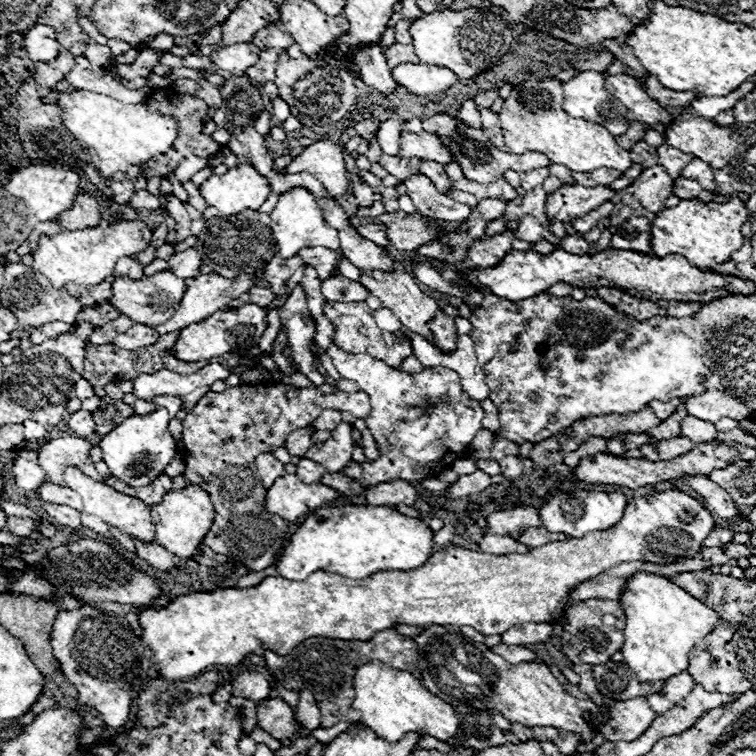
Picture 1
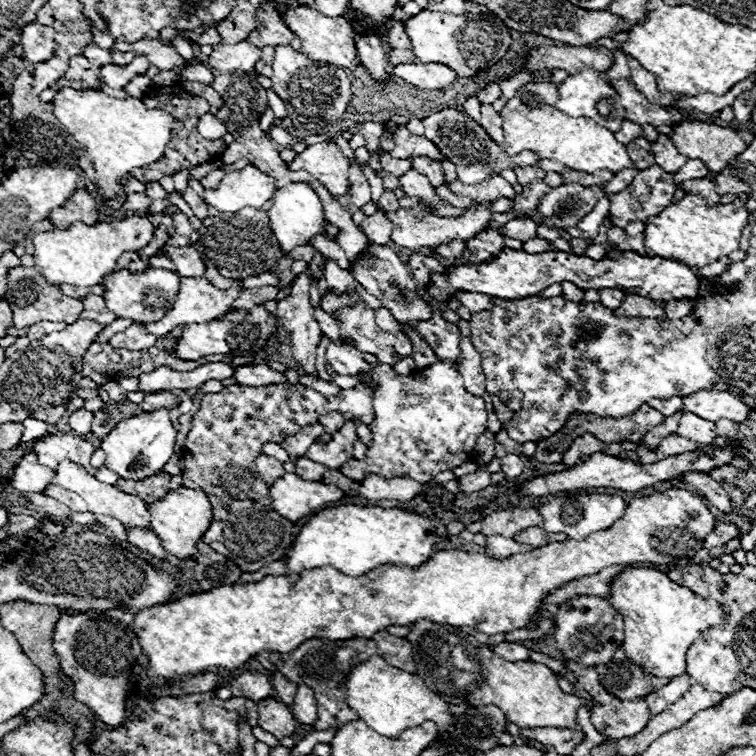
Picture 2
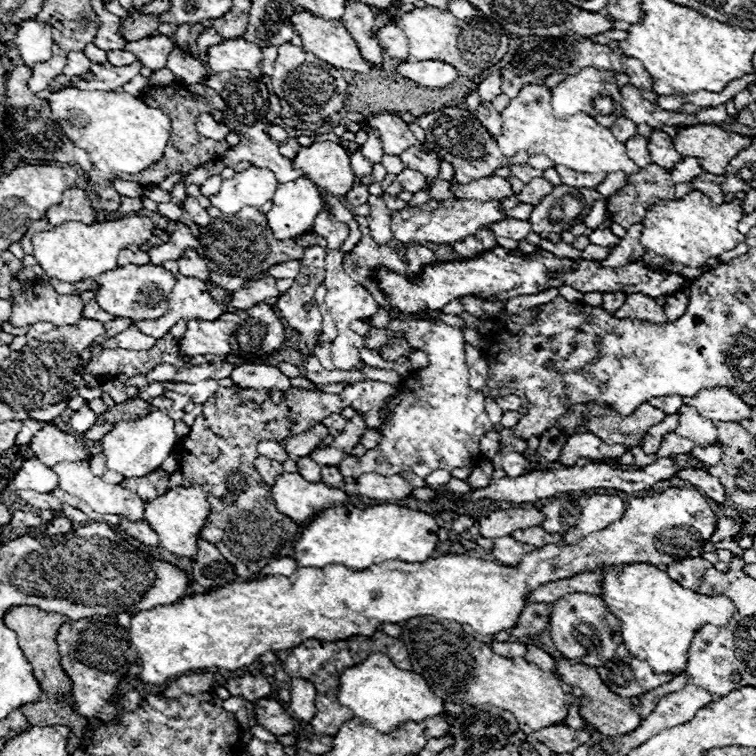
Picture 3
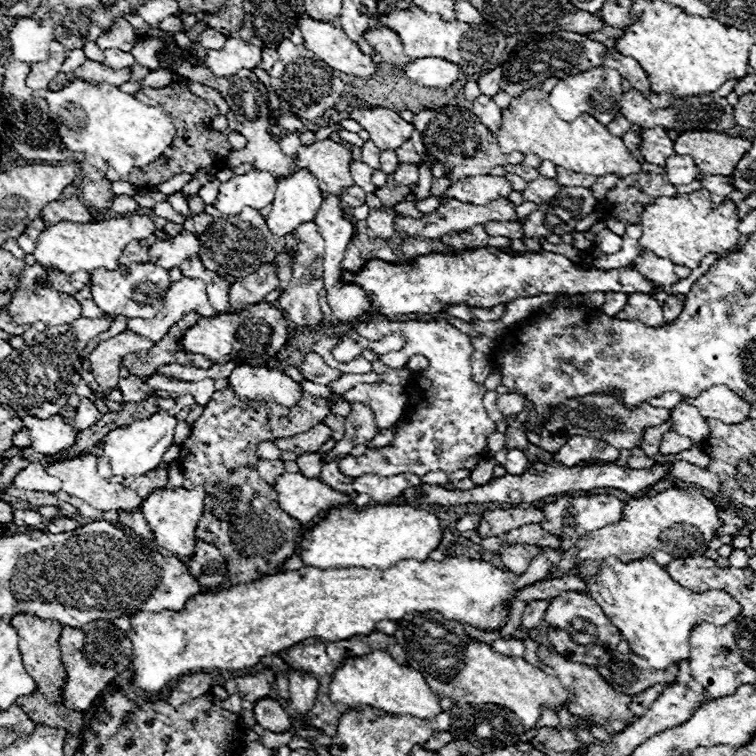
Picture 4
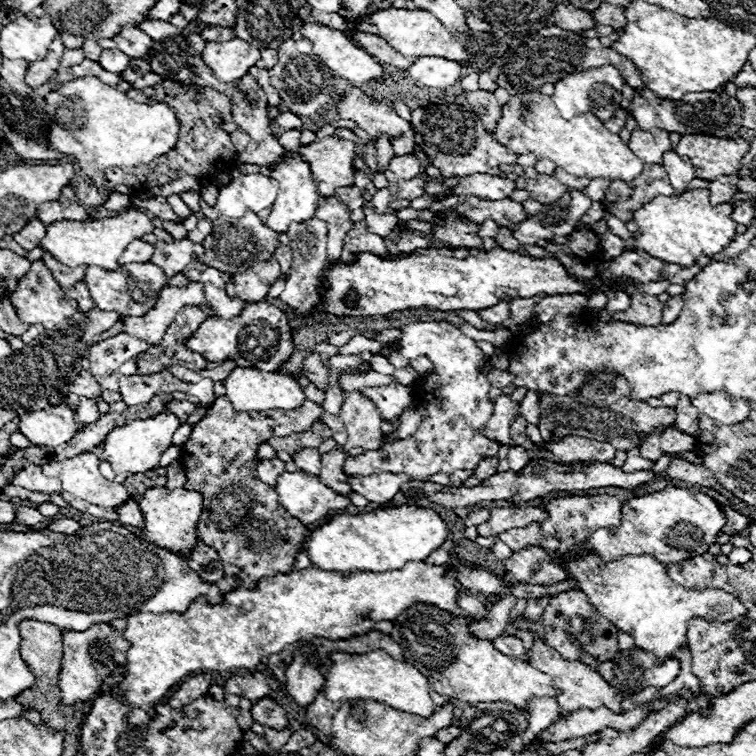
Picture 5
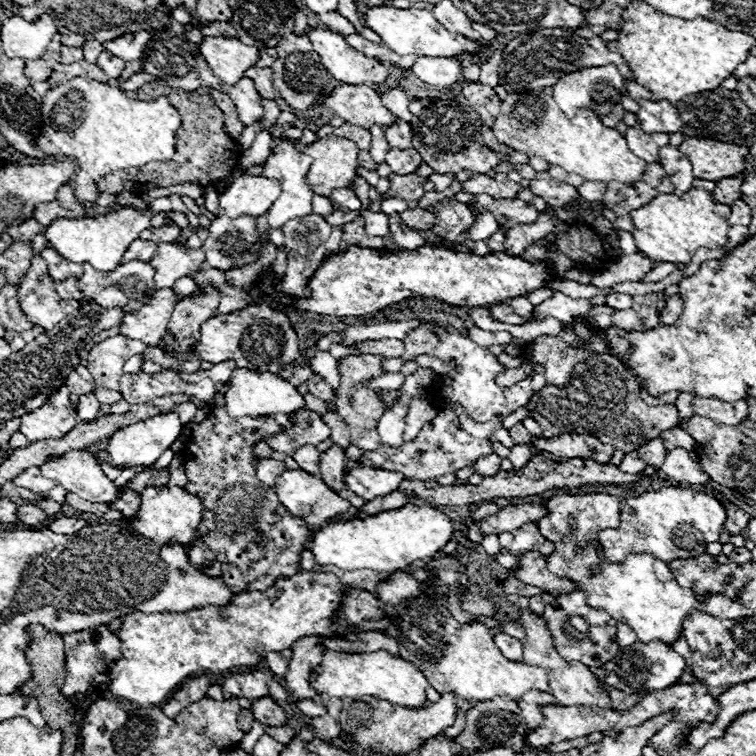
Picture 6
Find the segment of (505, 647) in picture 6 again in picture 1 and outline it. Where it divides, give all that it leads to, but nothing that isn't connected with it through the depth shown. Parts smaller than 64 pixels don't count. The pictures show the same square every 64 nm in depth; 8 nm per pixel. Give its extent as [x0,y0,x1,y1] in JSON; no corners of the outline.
[492,644,536,664]

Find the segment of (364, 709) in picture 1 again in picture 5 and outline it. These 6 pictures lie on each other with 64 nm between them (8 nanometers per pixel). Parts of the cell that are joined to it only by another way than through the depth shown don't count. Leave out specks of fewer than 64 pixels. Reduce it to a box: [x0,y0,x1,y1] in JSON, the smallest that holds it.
[324,650,436,718]

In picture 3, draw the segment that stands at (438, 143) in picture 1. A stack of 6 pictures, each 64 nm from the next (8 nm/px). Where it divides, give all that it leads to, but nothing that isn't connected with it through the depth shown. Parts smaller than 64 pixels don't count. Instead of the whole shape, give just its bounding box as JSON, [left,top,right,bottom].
[366,114,428,156]

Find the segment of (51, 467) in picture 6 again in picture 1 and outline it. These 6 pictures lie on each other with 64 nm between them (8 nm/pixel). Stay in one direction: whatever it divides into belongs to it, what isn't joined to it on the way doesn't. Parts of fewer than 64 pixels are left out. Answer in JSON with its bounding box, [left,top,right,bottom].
[64,466,156,544]

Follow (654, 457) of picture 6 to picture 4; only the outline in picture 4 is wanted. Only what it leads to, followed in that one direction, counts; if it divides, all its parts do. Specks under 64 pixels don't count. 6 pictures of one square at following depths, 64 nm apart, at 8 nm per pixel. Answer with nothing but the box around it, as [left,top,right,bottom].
[640,420,672,456]

